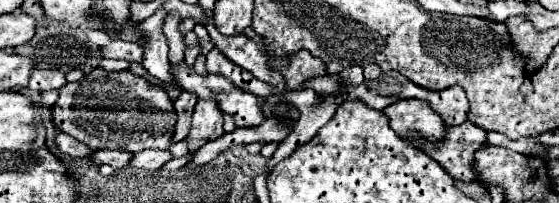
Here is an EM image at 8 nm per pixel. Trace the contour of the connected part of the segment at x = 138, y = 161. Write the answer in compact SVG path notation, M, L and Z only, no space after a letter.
M142 150L132 156L130 166L134 168L144 168L144 170L158 170L162 168L168 160L172 160L168 150Z

